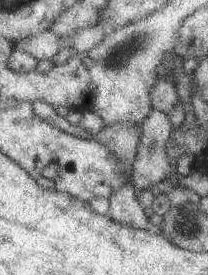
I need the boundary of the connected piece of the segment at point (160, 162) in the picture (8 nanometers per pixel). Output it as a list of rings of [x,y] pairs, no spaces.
[[[152,108],[141,126],[141,139],[131,175],[131,185],[137,191],[151,189],[154,183],[175,179],[174,169],[165,155],[165,145],[173,135],[166,114]]]

